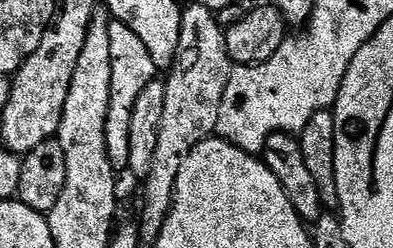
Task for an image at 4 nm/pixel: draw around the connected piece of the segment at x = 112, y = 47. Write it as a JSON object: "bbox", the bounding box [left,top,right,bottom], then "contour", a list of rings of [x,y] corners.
{"bbox":[105,20,157,171],"contour":[[[112,20],[109,31],[109,55],[113,63],[113,79],[109,95],[109,115],[105,123],[105,143],[109,151],[109,163],[122,171],[129,163],[129,123],[133,120],[133,103],[141,96],[141,91],[156,80],[157,70],[153,63],[153,55],[149,55],[149,47],[133,35],[133,31],[125,23]]]}

